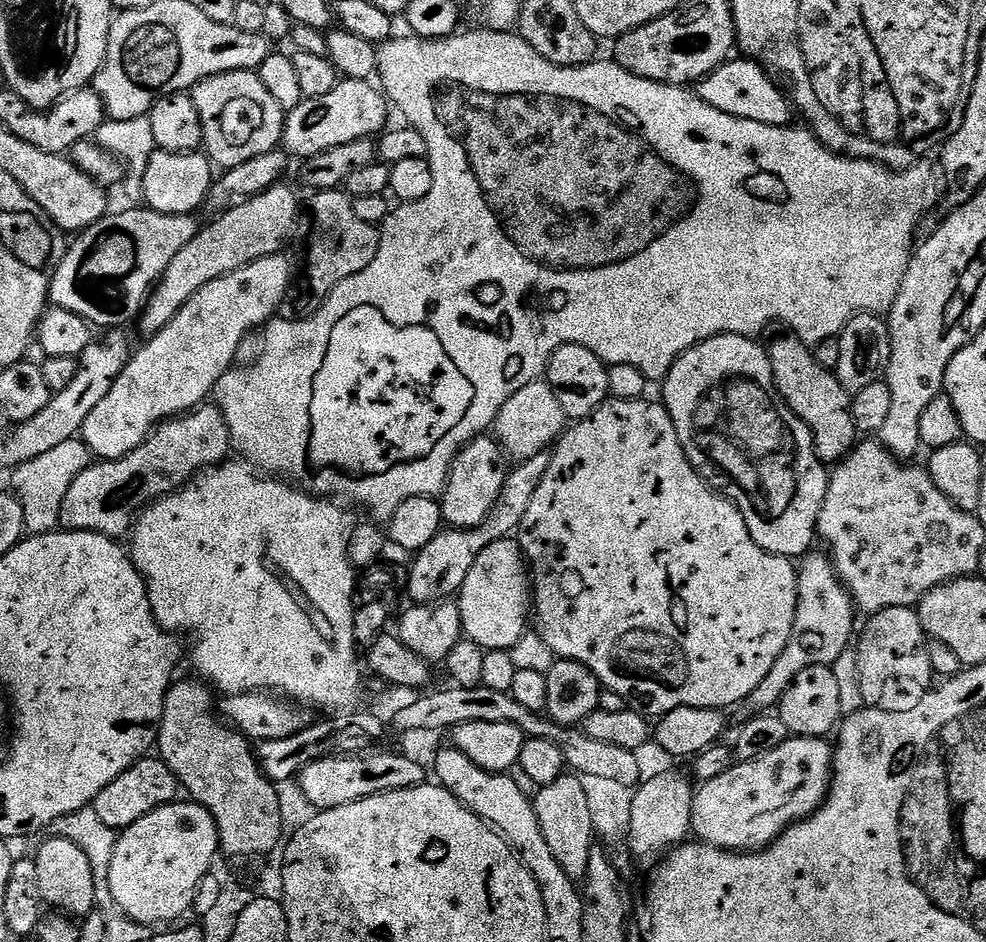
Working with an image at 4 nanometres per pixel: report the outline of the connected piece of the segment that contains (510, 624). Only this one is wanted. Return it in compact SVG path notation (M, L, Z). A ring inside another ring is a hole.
M509 538L491 543L476 556L456 602L459 606L463 635L485 651L509 651L527 631L532 591L519 541Z

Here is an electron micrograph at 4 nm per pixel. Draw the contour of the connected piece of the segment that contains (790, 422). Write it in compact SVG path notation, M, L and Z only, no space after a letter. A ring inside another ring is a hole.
M726 332L695 344L689 352L676 357L674 366L663 377L662 403L674 422L674 430L678 430L689 462L715 491L736 505L754 542L775 556L800 558L813 547L812 539L817 539L830 472L816 456L811 430L791 412L776 389L767 351L756 343L755 339Z

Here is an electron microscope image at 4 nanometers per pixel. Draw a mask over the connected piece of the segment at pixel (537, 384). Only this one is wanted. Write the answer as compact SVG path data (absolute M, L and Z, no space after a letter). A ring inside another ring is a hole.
M543 379L522 383L518 394L514 394L496 415L494 436L501 448L513 461L534 458L534 454L548 452L559 441L566 428L566 417L562 402L554 390Z

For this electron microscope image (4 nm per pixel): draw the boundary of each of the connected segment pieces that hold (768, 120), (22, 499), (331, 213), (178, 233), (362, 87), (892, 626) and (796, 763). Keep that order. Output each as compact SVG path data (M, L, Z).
M751 58L736 59L729 59L699 81L700 99L714 106L714 110L722 110L722 114L730 114L734 118L746 118L750 122L762 122L766 126L778 126L779 128L791 125L794 104L789 93L787 96L776 85L779 83L757 61Z
M83 439L67 440L54 446L46 454L38 454L38 458L30 458L30 462L19 464L11 473L11 491L19 500L24 515L25 529L33 536L41 536L47 532L57 531L62 510L62 498L66 498L66 490L94 462L92 451L84 445Z
M347 191L316 192L312 200L312 237L308 240L308 288L317 298L329 296L346 278L366 270L378 254L380 228L354 214Z
M147 206L128 207L132 208L125 212L105 214L98 222L79 233L71 241L68 253L52 275L51 303L62 310L78 314L97 329L104 328L100 330L120 330L128 326L124 324L131 320L133 323L139 317L152 289L164 275L166 266L174 262L174 254L178 254L186 242L193 240L202 227L201 221L196 221L197 217L193 213L158 213Z
M341 79L330 94L313 100L305 98L287 113L283 147L293 157L307 158L334 150L334 146L346 146L346 142L379 137L389 127L388 108L390 112L385 93L375 83Z
M915 607L891 608L873 613L856 642L859 686L865 707L880 700L878 710L905 712L914 710L933 687L934 673L930 666L929 641L920 613Z
M798 736L782 742L770 754L762 754L762 758L733 763L726 774L703 781L692 798L695 839L734 852L767 848L791 824L816 812L828 797L833 755L833 745L827 739Z

